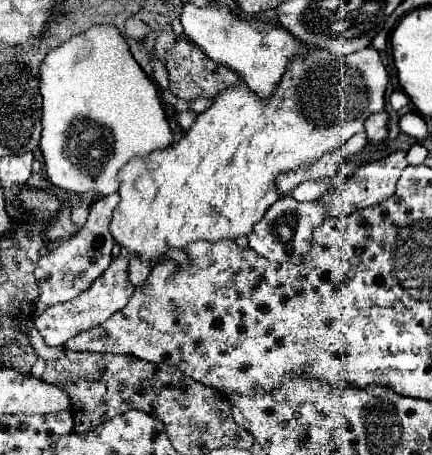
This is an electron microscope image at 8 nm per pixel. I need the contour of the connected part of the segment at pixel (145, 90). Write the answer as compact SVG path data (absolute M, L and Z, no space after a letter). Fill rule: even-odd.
M93 25L49 51L41 65L41 153L49 181L73 193L97 191L99 195L117 193L119 169L133 157L147 155L157 147L171 143L173 135L159 101L157 87L133 59L127 41L113 25ZM79 119L111 131L109 153L101 159L99 169L87 167L79 147Z

